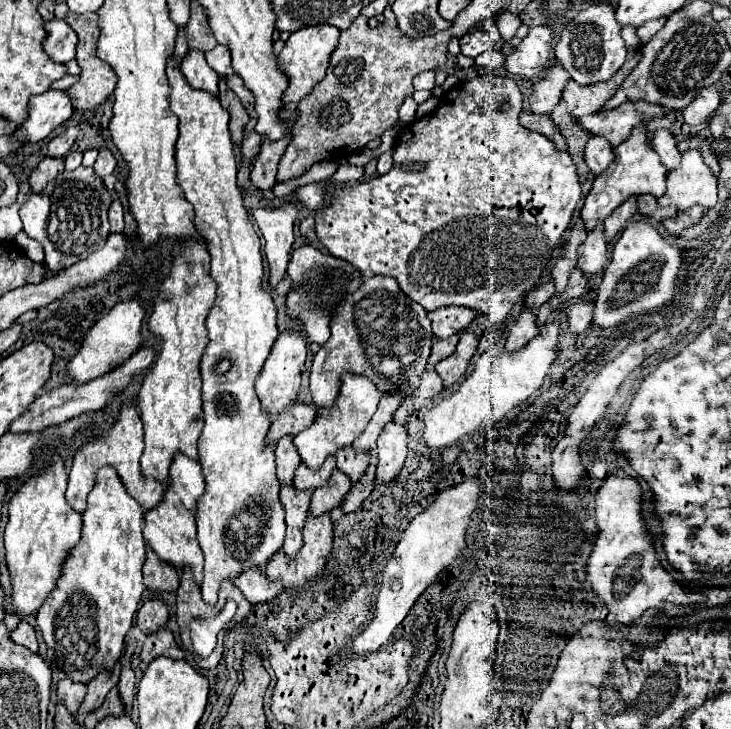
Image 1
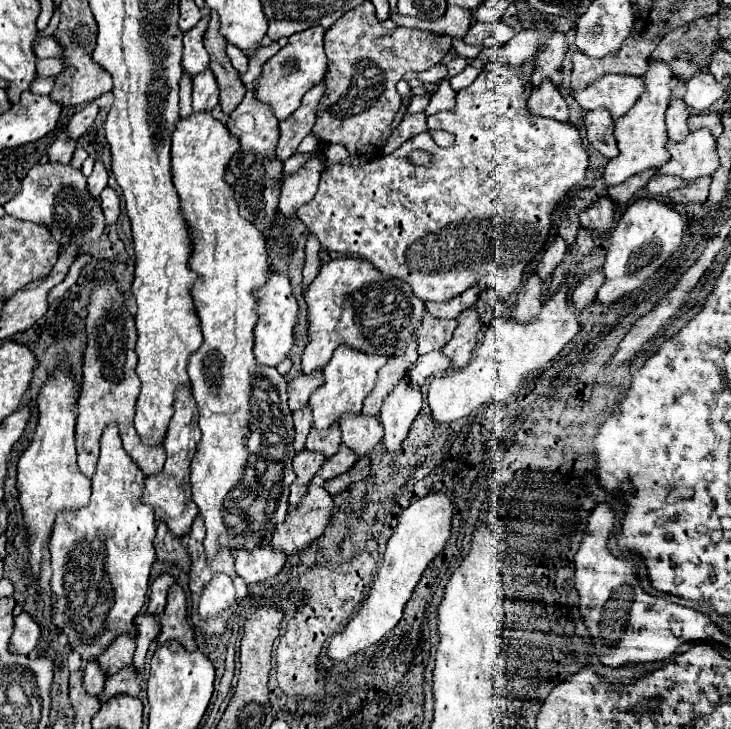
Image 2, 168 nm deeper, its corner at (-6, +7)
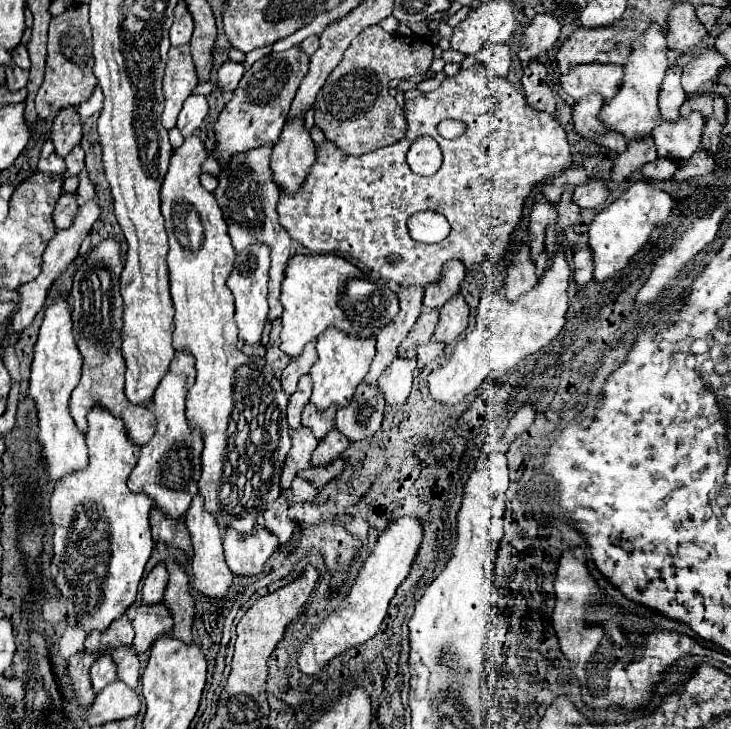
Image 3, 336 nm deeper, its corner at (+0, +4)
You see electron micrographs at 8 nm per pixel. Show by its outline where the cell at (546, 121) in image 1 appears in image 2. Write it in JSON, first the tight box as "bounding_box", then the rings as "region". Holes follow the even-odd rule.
{"bounding_box":[528,80,568,122],"region":[[[546,80],[540,88],[532,90],[532,96],[528,98],[528,110],[536,116],[568,122],[568,106],[550,80]]]}

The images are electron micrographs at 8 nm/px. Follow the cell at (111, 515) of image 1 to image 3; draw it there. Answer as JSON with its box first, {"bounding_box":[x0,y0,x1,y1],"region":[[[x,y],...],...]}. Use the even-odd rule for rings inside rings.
{"bounding_box":[50,405,154,633],"region":[[[94,405],[88,415],[88,467],[64,475],[54,483],[54,493],[50,499],[50,515],[54,525],[54,563],[60,573],[56,577],[56,587],[60,589],[68,615],[74,615],[76,621],[84,627],[86,633],[94,629],[106,629],[114,619],[118,619],[136,599],[138,583],[144,575],[146,561],[150,559],[154,541],[150,533],[148,513],[154,505],[150,495],[144,491],[134,493],[128,489],[126,481],[136,463],[136,445],[128,437],[122,419],[110,415],[108,409]]]}

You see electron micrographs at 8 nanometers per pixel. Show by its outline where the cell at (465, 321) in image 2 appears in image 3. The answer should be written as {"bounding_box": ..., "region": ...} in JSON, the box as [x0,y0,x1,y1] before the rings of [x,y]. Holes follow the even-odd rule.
{"bounding_box":[434,295,468,343],"region":[[[454,295],[454,299],[448,299],[438,315],[438,325],[434,331],[434,341],[440,343],[452,343],[466,327],[468,327],[468,305],[462,295]]]}

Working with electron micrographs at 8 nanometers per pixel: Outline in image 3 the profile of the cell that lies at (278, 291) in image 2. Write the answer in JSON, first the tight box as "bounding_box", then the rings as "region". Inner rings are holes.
{"bounding_box":[226,243,270,345],"region":[[[254,243],[250,247],[250,251],[240,251],[236,255],[234,271],[226,279],[226,285],[234,295],[234,305],[236,305],[234,319],[238,323],[240,339],[244,339],[248,345],[254,345],[260,341],[264,323],[268,323],[268,319],[266,319],[266,315],[268,315],[268,301],[266,301],[268,267],[270,267],[270,247],[264,243]]]}

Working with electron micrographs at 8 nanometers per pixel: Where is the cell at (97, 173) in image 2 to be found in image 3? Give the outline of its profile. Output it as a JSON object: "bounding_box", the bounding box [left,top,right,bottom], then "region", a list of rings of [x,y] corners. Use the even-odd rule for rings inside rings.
{"bounding_box":[52,193,78,231],"region":[[[64,193],[64,195],[58,199],[58,203],[56,203],[56,207],[54,207],[54,213],[52,213],[54,227],[56,227],[58,231],[70,227],[70,223],[72,223],[72,219],[74,219],[74,213],[76,213],[76,211],[78,211],[76,195]]]}

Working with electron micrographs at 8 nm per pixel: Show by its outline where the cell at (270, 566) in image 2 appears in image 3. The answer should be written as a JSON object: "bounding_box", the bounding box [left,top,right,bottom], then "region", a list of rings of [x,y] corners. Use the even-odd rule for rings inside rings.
{"bounding_box":[222,525,278,575],"region":[[[256,525],[250,535],[240,535],[234,529],[226,529],[222,535],[224,559],[236,575],[260,575],[268,557],[278,549],[278,537],[266,531],[264,525]]]}

